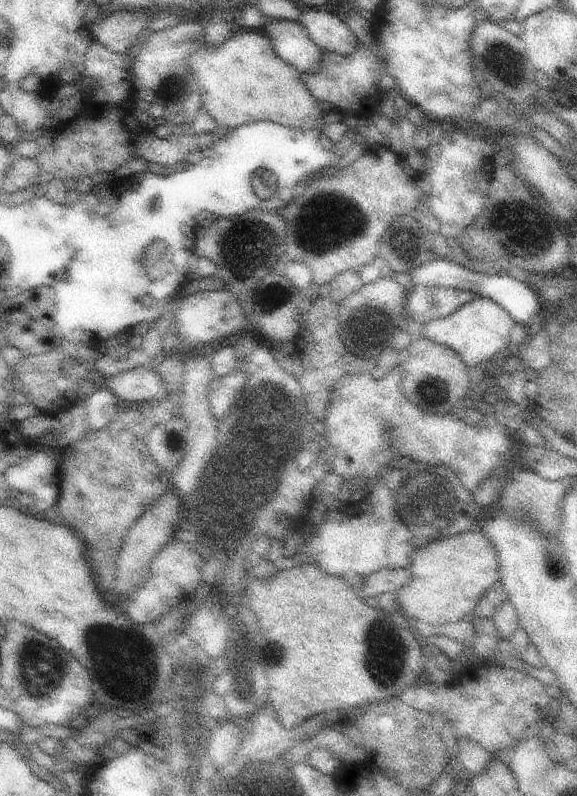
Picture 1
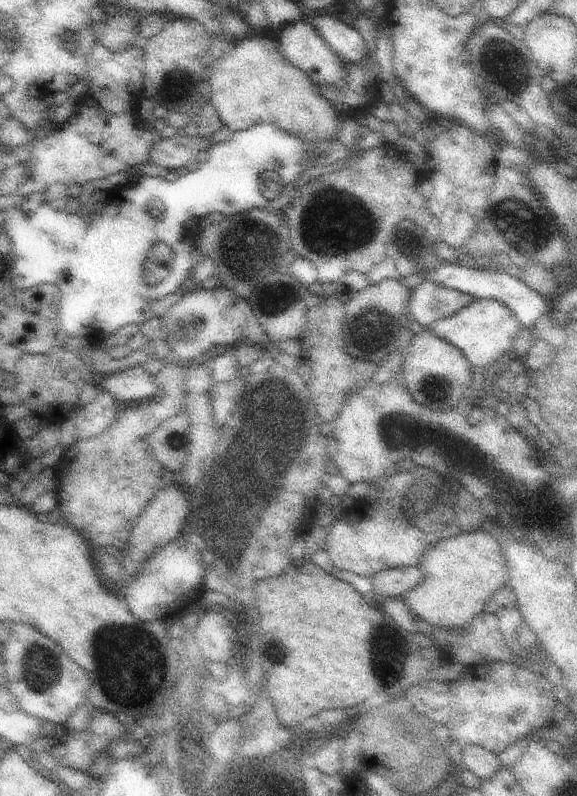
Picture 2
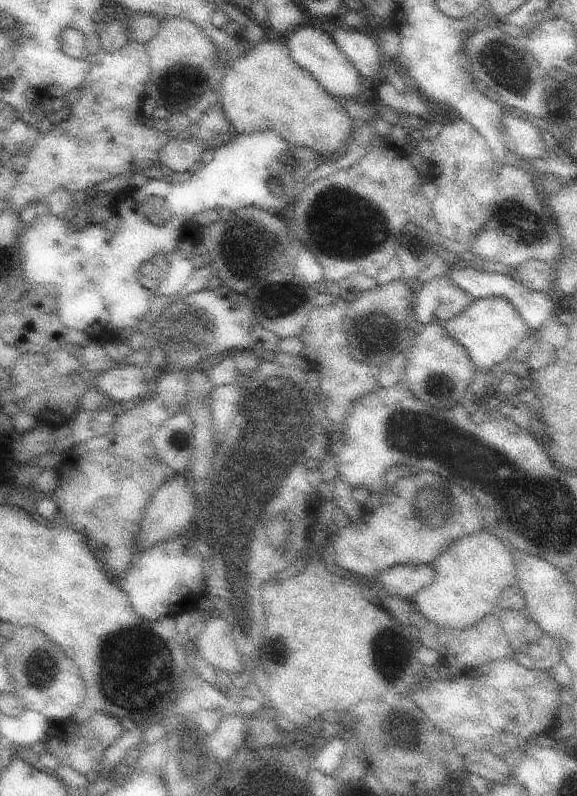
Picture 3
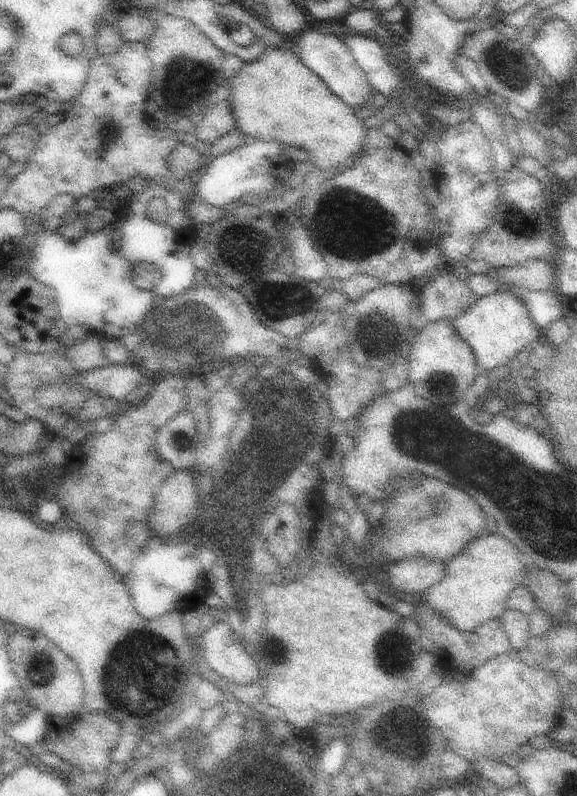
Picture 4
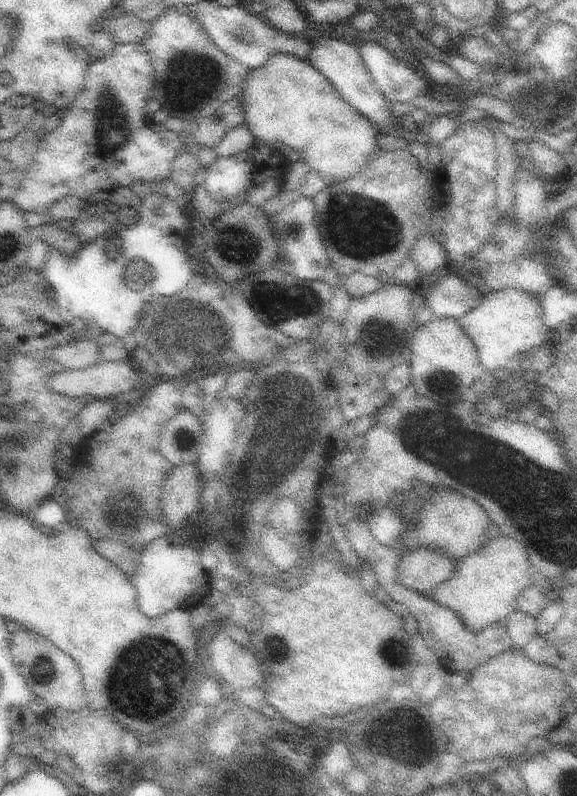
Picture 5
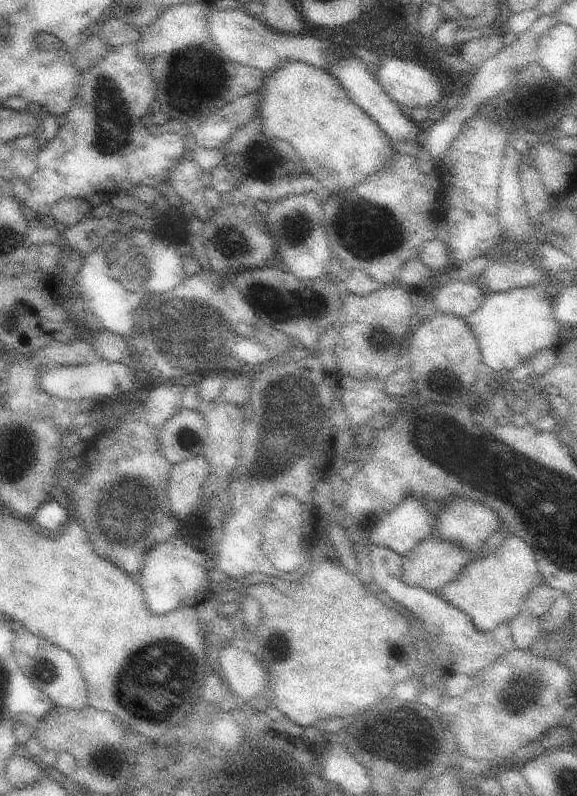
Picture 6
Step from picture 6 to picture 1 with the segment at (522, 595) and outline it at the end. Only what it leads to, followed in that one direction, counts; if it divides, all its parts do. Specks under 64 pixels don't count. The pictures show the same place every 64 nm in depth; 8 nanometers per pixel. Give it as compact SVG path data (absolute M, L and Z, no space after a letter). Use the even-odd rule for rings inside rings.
M479 526L465 534L425 542L425 546L417 550L415 556L411 556L413 560L407 566L409 572L413 572L413 580L395 592L395 600L403 616L411 622L421 620L433 626L449 622L471 622L483 594L491 590L495 582L501 582L497 550L491 546L493 544Z

